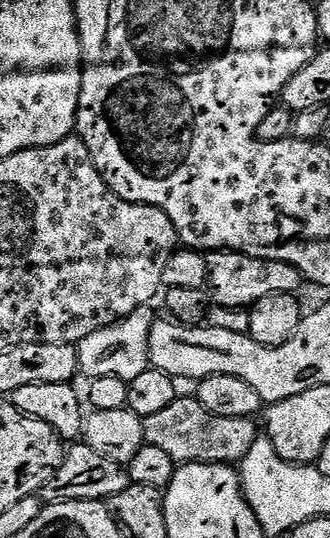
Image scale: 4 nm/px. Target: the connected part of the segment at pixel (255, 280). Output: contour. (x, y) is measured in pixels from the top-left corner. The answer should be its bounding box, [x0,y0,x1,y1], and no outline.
[206,250,304,309]

